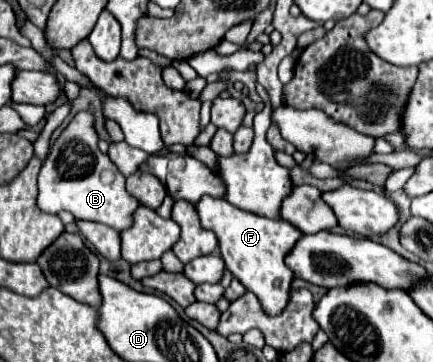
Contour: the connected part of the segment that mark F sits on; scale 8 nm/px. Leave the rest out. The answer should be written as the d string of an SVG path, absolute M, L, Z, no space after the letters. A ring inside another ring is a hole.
M209 195L195 203L195 211L201 219L201 225L217 235L221 257L233 277L237 277L247 287L247 291L255 293L261 299L265 313L279 315L289 301L289 289L293 279L293 271L285 265L285 255L293 249L303 233L283 219L257 217L253 213L245 213L233 207L225 199Z

